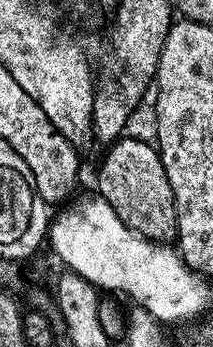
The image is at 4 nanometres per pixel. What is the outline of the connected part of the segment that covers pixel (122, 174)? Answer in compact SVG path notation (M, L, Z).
M130 135L112 142L100 167L97 167L95 186L98 196L111 204L111 209L124 226L149 241L169 243L176 238L177 212L170 179L163 168L156 146Z

